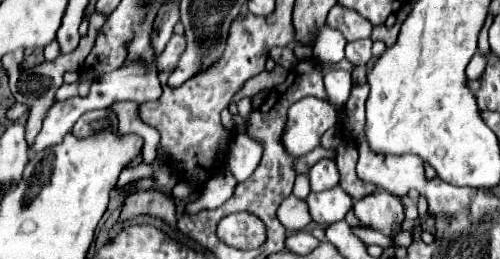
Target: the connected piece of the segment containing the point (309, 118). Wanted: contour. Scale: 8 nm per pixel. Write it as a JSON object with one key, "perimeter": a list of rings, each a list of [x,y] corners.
{"perimeter":[[[306,97],[288,109],[288,121],[282,133],[284,147],[300,157],[320,145],[326,129],[336,125],[336,111],[328,101]]]}

